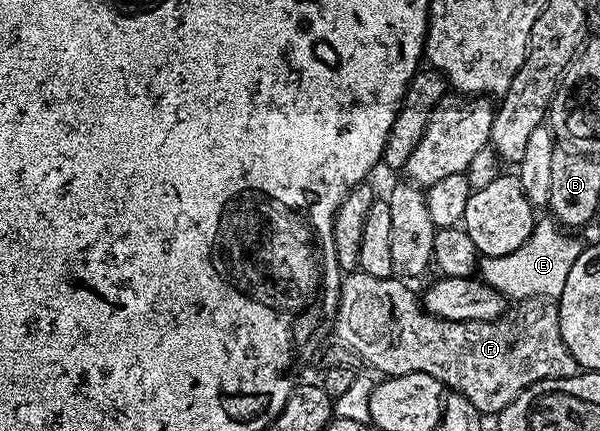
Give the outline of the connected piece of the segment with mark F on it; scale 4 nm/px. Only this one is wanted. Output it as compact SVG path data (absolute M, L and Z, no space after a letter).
M359 271L349 272L340 282L340 302L334 318L335 340L356 352L365 366L377 369L385 378L425 372L444 387L470 399L482 415L499 415L534 383L576 376L578 366L562 339L560 311L555 304L528 303L517 317L505 315L498 321L443 321L424 310L418 293L408 285L411 284L395 275L374 279L374 275Z

